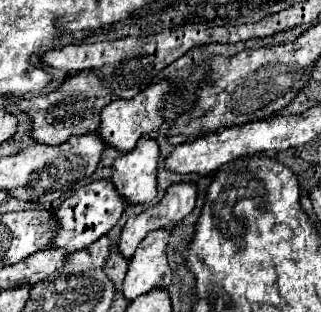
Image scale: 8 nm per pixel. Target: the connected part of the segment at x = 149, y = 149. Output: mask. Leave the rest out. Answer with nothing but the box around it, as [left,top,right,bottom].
[112,138,158,204]

